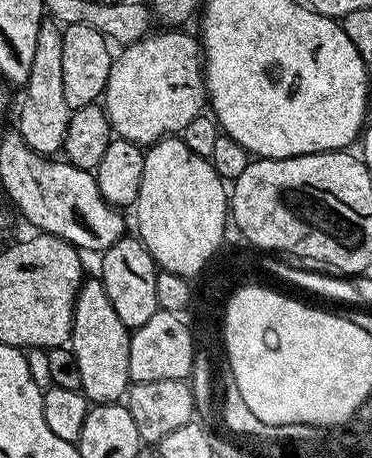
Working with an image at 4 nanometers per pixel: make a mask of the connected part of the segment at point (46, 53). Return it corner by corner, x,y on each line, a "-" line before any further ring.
43,19
40,34
36,34
36,55
32,58
28,82
24,86
26,101
18,112
16,130
32,150
47,158
63,151
70,129
72,110
68,102
64,102
64,66
60,63
63,54
62,28
53,19

